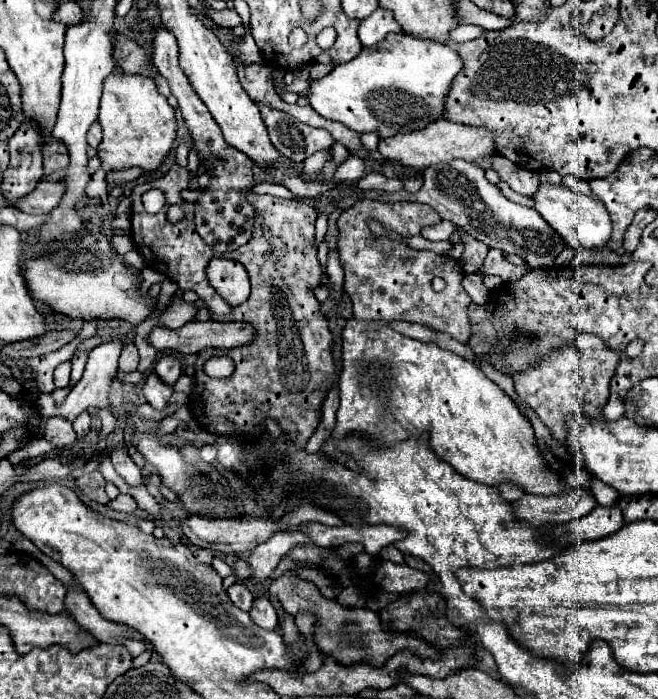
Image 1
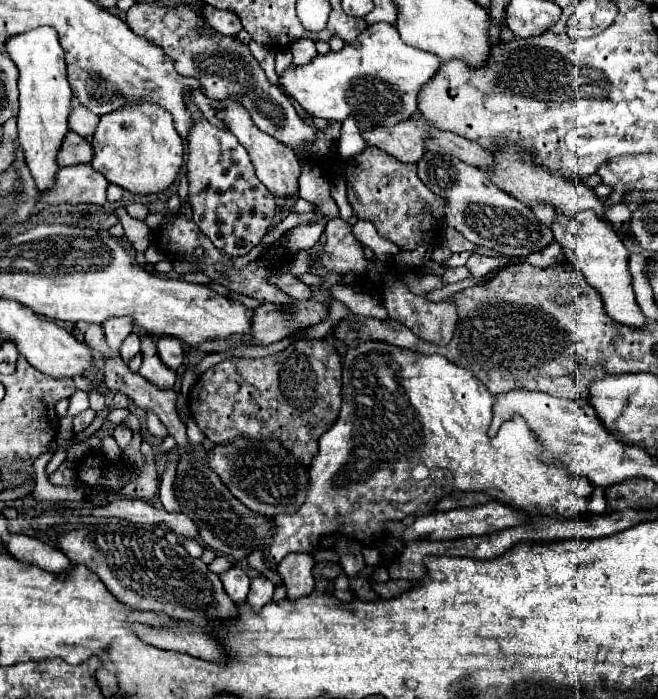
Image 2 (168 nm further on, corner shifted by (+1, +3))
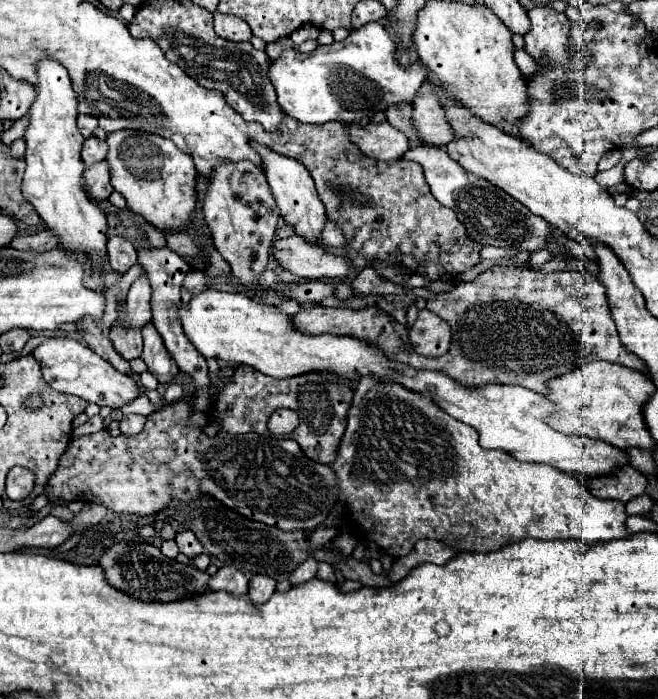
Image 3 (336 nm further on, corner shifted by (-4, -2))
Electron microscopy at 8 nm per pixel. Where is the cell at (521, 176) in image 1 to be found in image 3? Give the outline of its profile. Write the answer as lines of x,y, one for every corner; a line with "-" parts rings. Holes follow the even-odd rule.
399,105
399,107
389,107
387,109
387,121
393,125
393,127
399,127
411,141
411,145
427,145
419,139
417,131
415,131
415,125
413,125
413,119
411,119
411,105

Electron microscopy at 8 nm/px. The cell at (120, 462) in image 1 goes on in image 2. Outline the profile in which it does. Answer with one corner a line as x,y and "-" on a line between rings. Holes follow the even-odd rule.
122,422
122,424
118,424
116,428
114,428
114,432
112,432
112,436
116,438
116,442
118,442
118,446
124,450
126,446
128,446
128,442
132,440
132,430

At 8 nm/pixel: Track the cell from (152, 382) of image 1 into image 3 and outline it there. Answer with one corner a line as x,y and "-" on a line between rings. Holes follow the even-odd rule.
153,323
143,327
143,353
141,359
147,363
147,371
159,381
159,383
171,383
175,379
175,375
179,373
175,361
169,357
161,335
155,331

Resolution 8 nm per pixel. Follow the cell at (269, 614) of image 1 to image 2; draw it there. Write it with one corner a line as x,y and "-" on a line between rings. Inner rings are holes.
258,576
250,584
246,602
252,606
252,610
260,610
264,604
272,600
272,592
274,592
274,582
266,580
266,576

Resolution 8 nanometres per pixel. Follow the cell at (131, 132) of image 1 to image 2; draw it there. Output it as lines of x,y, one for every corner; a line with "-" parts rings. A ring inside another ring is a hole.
152,102
126,106
102,116
92,136
92,146
92,166
112,184
140,196
166,192
176,180
184,162
184,144
174,130
172,116

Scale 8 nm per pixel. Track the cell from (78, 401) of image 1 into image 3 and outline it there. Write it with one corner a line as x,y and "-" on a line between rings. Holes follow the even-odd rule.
139,277
127,295
125,301
125,315
119,319
121,327
129,327
129,329
143,329
147,323
151,323
151,285
147,283
147,277

